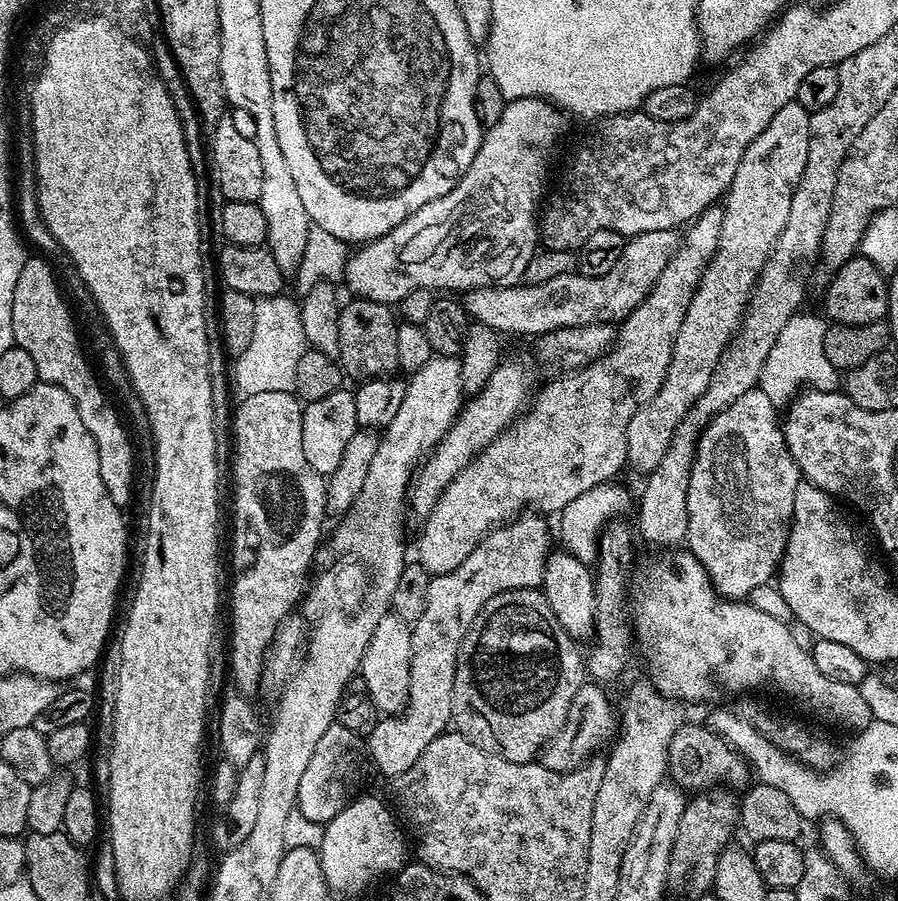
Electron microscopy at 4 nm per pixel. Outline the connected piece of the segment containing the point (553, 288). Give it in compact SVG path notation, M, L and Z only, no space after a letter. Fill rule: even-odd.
M675 228L650 230L625 243L622 258L618 258L610 274L581 276L571 272L541 284L521 282L505 288L474 288L463 293L462 303L473 321L490 326L501 334L509 332L512 336L539 338L559 328L620 322L652 293L658 274L666 270L666 262L674 258L681 243L681 233Z

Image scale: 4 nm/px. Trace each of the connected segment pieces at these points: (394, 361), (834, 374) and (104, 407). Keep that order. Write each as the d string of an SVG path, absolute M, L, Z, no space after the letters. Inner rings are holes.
M352 298L349 301L349 304L347 301L341 307L340 317L338 318L338 350L340 351L338 363L345 377L352 379L353 376L356 382L391 377L398 369L397 313L389 305L382 302L361 300L359 298Z
M797 314L786 322L782 334L778 334L778 342L770 349L766 358L766 366L762 366L758 387L774 402L780 410L792 403L801 390L814 392L834 392L841 387L842 376L837 368L830 366L830 358L826 358L826 330L828 324L823 315L804 316Z
M39 254L27 257L22 266L22 274L18 274L18 286L14 286L14 306L12 307L12 325L14 326L15 347L26 350L30 358L34 358L34 366L38 366L40 380L45 384L62 386L70 398L74 398L74 406L78 406L78 414L82 418L82 426L90 430L90 438L94 438L94 446L98 446L98 470L102 474L102 486L106 486L106 494L121 506L127 506L132 500L132 444L128 441L128 432L120 421L114 405L108 401L102 385L96 381L88 360L84 357L84 348L80 345L80 336L76 333L76 324L72 321L72 312L56 285L56 276L47 259Z

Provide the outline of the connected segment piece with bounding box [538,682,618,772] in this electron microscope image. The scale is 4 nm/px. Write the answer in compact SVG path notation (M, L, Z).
M585 682L574 694L574 702L570 702L570 714L562 726L562 730L554 739L548 741L540 750L538 763L546 770L569 772L580 768L584 763L593 759L600 747L611 745L618 732L618 716L612 713L612 704L603 692L601 685L596 682Z

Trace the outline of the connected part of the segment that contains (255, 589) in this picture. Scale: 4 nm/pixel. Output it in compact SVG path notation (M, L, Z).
M267 391L262 394L245 395L236 408L236 417L232 420L232 649L228 652L228 660L232 663L232 680L237 693L251 694L260 684L264 676L264 659L273 647L276 631L280 625L293 615L292 607L296 599L303 597L309 583L308 567L316 556L316 547L320 544L320 535L324 532L324 516L326 517L326 480L306 462L306 454L302 451L302 404L292 392Z

